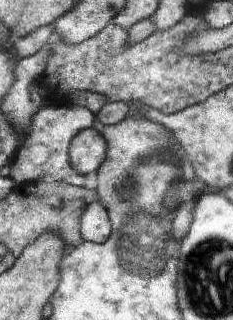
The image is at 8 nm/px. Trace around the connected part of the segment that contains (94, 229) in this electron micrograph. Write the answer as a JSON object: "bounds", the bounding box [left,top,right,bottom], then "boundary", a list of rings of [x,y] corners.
{"bounds":[80,201,111,244],"boundary":[[[99,201],[90,203],[80,217],[81,240],[104,244],[111,236],[111,221],[107,208]]]}

